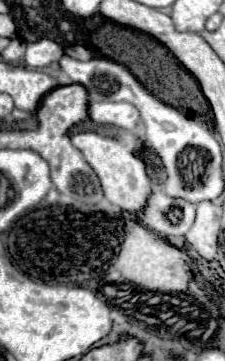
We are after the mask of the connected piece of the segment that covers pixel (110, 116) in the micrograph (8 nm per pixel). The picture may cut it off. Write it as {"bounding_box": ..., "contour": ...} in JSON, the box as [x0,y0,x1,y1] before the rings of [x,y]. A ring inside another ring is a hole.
{"bounding_box":[89,101,141,129],"contour":[[[99,101],[99,103],[89,103],[89,117],[95,123],[101,125],[115,125],[121,129],[133,129],[141,117],[139,111],[131,103],[109,103],[109,101]]]}

